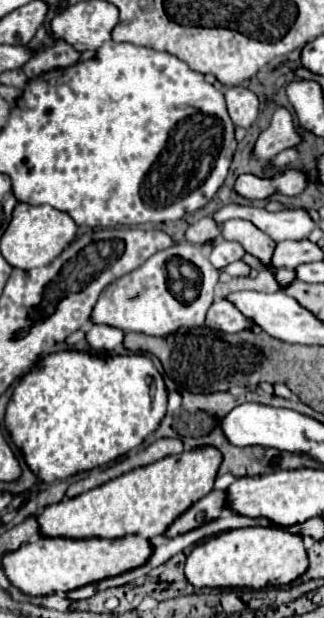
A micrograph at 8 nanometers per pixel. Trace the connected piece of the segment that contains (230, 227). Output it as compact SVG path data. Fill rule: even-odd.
M229 219L221 227L221 235L229 241L237 241L243 245L243 249L251 255L257 255L265 265L269 265L269 259L273 255L273 239L265 235L261 229L257 229L251 221L245 219Z

